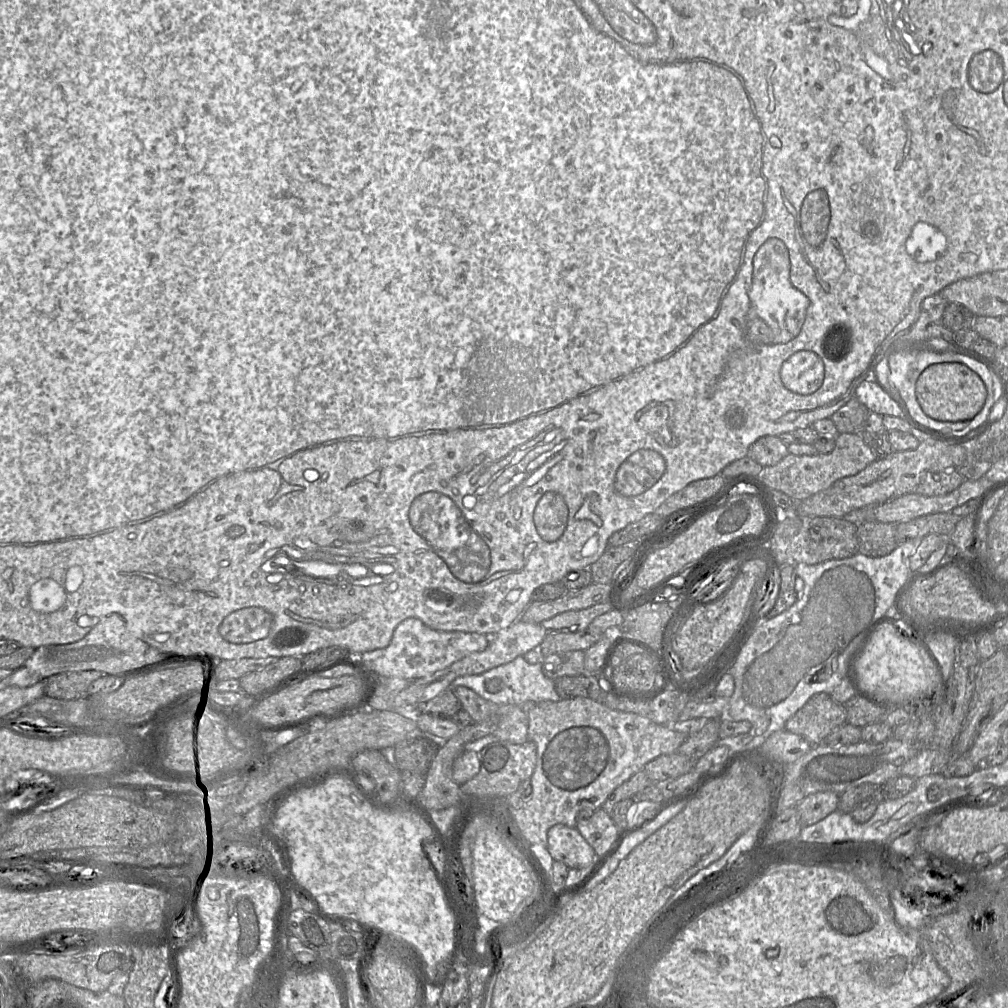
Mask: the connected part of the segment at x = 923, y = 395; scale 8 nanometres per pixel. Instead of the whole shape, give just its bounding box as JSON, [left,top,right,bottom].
[913,362,987,424]

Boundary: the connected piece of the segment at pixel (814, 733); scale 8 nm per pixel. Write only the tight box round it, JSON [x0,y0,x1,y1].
[785,692,846,745]

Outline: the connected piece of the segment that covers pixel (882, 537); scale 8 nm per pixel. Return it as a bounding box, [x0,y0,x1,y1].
[858,521,897,557]

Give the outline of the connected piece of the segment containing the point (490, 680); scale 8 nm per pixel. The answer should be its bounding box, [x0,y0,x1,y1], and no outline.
[450,649,562,710]

